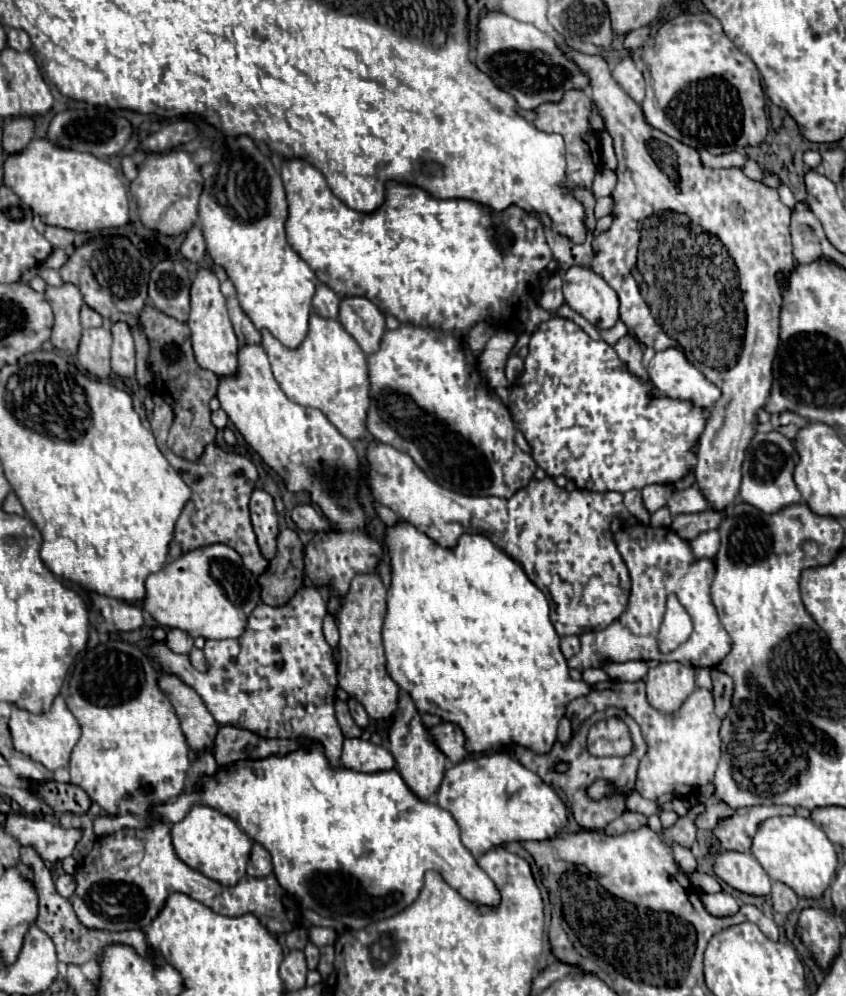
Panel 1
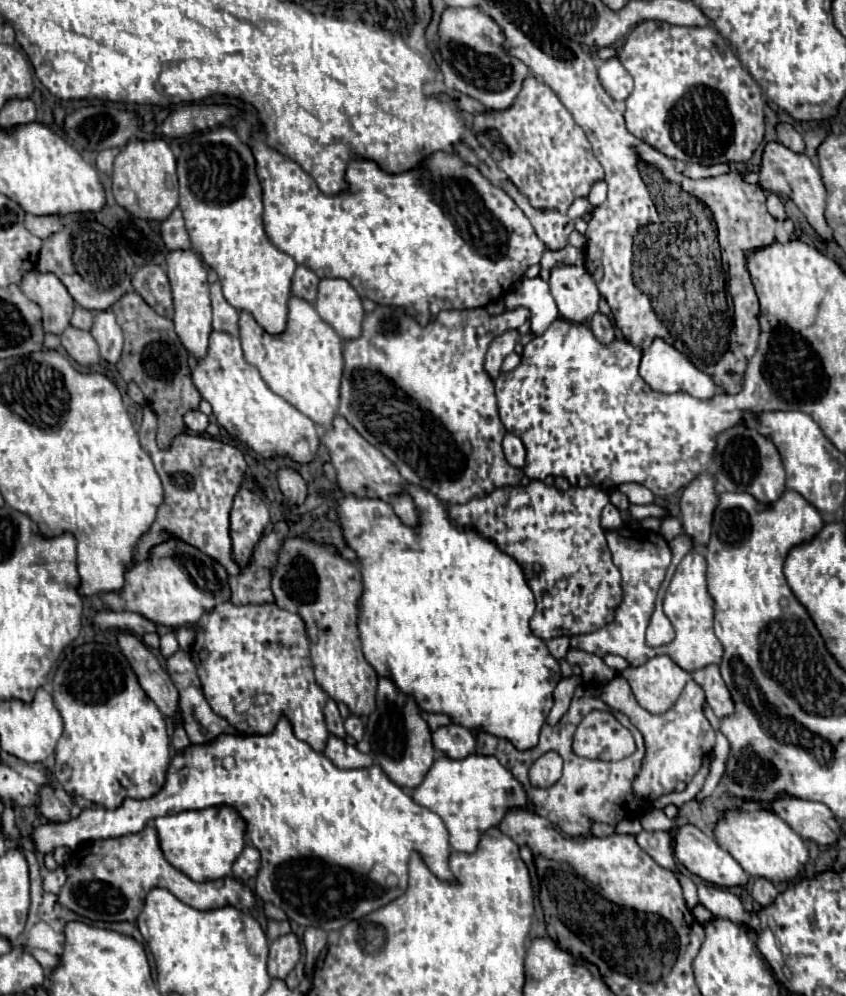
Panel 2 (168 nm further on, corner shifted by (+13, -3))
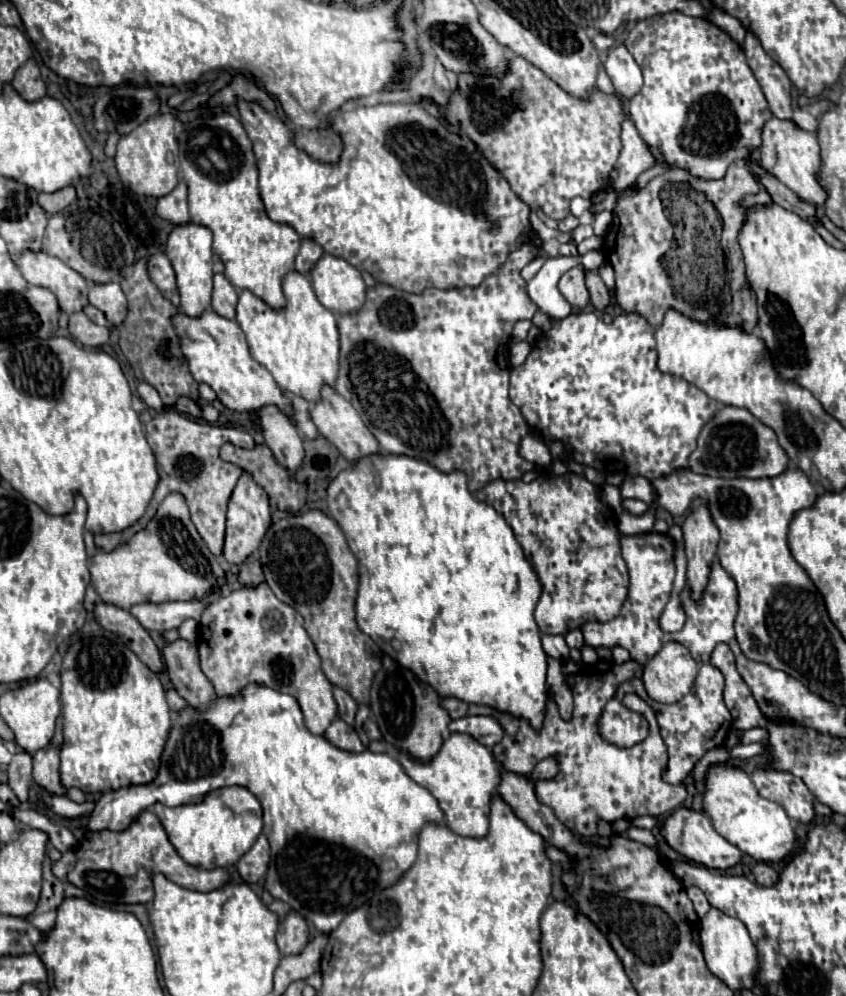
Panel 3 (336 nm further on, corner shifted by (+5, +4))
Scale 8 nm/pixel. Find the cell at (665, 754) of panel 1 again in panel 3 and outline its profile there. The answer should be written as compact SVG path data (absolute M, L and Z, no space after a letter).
M703 664L699 668L699 676L695 680L695 686L691 688L691 692L681 702L675 702L675 704L661 704L661 702L651 700L647 696L645 688L639 688L637 678L623 682L619 686L619 694L621 692L635 692L657 712L661 736L663 736L667 750L669 750L669 764L663 772L663 778L667 782L681 784L685 780L685 776L693 770L693 766L699 762L699 758L707 752L709 740L725 740L727 734L731 732L733 718L731 718L731 714L723 702L723 688L725 688L725 678L723 678L721 670L711 666L711 664Z

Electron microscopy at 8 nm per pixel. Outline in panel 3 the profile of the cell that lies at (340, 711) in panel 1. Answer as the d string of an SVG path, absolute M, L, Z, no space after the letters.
M339 686L333 688L333 694L335 694L335 700L337 700L337 704L339 704L339 718L345 720L347 724L353 724L359 704L349 696L347 690L343 690L343 688L339 688Z

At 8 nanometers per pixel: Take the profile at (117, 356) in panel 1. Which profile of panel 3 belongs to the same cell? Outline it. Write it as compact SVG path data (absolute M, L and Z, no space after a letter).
M117 282L91 284L89 286L89 304L103 310L111 324L119 324L127 316L127 300Z

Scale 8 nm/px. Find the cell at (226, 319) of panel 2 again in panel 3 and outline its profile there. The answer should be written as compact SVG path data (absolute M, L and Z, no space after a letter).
M213 276L213 296L211 296L211 308L223 316L223 318L235 318L235 306L237 306L237 290L235 286L223 276Z

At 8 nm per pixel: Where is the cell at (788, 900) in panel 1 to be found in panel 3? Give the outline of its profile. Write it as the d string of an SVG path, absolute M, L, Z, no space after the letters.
M757 862L751 872L753 872L755 880L757 880L759 884L763 884L763 886L773 886L773 884L777 882L777 872L775 872L775 868L773 868L771 864L767 864L767 862Z

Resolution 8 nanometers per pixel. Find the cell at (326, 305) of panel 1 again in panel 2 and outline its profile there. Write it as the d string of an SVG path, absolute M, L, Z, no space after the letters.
M297 267L295 271L295 277L293 277L293 285L291 285L291 291L295 297L301 297L309 303L315 303L317 299L317 287L319 287L319 277L307 269L307 267Z

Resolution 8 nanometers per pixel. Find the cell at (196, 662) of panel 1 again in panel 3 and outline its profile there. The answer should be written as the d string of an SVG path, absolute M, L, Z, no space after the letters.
M179 638L175 642L165 642L161 654L179 696L183 696L187 704L195 706L197 710L205 710L215 698L215 690L199 668L197 644Z

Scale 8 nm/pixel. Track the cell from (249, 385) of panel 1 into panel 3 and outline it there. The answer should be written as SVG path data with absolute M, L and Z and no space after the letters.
M207 310L197 318L177 312L171 322L175 324L175 332L179 332L179 346L183 348L183 356L187 356L193 378L209 384L223 406L239 412L253 412L265 404L275 404L291 418L291 402L283 396L283 390L277 386L267 368L251 358L243 330L235 320L227 320L213 310Z

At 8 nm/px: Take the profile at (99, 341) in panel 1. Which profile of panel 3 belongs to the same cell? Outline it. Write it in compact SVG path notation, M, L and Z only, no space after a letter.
M75 312L69 316L69 332L77 338L83 346L101 348L109 340L109 330L105 326L97 326L91 322L85 312Z

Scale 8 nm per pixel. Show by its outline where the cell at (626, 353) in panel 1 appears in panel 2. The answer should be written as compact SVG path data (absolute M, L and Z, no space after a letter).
M601 313L593 315L593 319L591 319L591 331L599 339L599 343L611 343L611 341L615 341L613 323L609 321L609 317L605 317Z

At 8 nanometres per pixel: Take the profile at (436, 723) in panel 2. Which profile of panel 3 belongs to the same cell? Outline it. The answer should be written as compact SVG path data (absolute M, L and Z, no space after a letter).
M563 660L561 672L573 692L573 718L571 722L561 720L557 704L553 696L549 696L543 728L539 730L539 734L529 726L527 720L515 718L491 706L477 706L459 698L443 698L441 704L451 718L463 718L467 714L485 714L497 718L505 730L505 736L497 746L493 746L493 756L509 772L529 774L537 762L555 758L559 762L557 776L551 780L539 780L535 784L535 792L537 798L547 804L571 832L579 836L589 838L597 834L599 820L607 820L613 824L615 820L633 820L637 816L663 818L667 816L667 812L679 808L687 796L687 790L685 784L671 786L663 780L663 770L667 766L667 746L659 734L655 710L651 706L647 706L647 712L641 712L649 722L649 736L643 742L631 748L621 748L599 736L599 718L605 704L613 698L617 686L639 676L643 672L643 666L635 660L623 664L599 662L597 666L575 668L569 672L569 660Z

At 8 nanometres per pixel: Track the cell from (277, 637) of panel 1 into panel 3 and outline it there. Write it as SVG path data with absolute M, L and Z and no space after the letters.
M265 582L217 598L199 623L200 666L219 696L233 696L249 682L275 688L297 698L305 726L313 734L325 734L337 716L333 684L321 670L319 654L303 628L303 618L289 604L283 604Z

